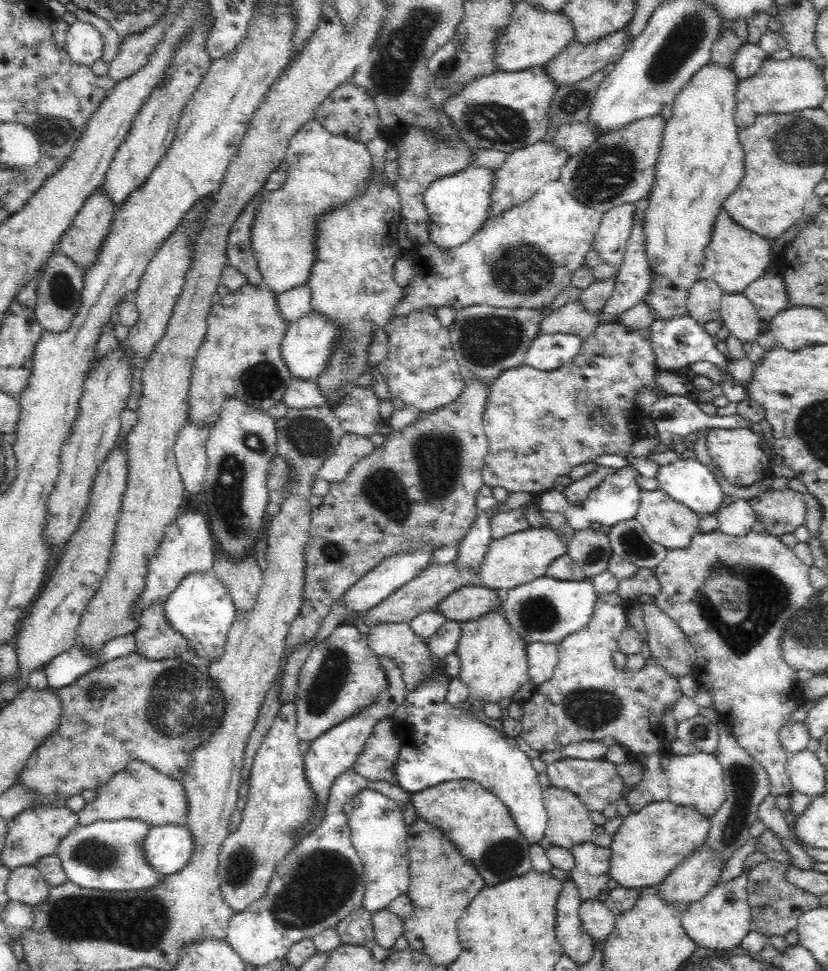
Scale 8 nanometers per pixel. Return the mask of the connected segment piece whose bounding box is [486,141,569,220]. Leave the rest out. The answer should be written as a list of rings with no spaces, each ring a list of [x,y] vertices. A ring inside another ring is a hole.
[[[542,141],[525,146],[524,149],[507,154],[506,161],[500,170],[492,175],[492,190],[490,190],[490,210],[486,219],[491,219],[504,211],[518,206],[531,199],[537,190],[540,190],[547,182],[558,181],[561,169],[569,160],[567,152],[563,148],[544,144]]]

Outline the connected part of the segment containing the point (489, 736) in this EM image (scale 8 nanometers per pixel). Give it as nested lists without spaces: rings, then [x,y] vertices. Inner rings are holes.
[[[432,674],[431,679],[405,696],[405,702],[393,715],[401,740],[395,764],[397,784],[409,793],[462,779],[470,779],[487,788],[507,806],[524,841],[531,846],[532,868],[539,873],[550,873],[553,866],[547,851],[538,845],[545,837],[548,815],[531,758],[520,751],[515,740],[506,737],[503,731],[482,724],[468,712],[463,714],[460,704],[449,704],[447,688],[443,674]]]

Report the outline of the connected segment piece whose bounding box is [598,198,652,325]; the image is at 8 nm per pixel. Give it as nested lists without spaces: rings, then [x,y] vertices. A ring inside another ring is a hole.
[[[648,199],[639,200],[634,203],[634,212],[632,212],[633,226],[630,236],[630,242],[628,242],[623,263],[618,267],[616,275],[614,277],[614,286],[612,286],[612,294],[608,296],[606,304],[602,306],[599,313],[599,324],[614,323],[618,318],[624,314],[627,310],[630,310],[633,306],[636,306],[642,298],[646,296],[646,292],[650,290],[650,284],[652,284],[652,273],[650,273],[650,267],[648,267],[648,259],[646,259],[646,247],[644,247],[644,230],[642,227],[644,221],[644,211],[648,206]]]

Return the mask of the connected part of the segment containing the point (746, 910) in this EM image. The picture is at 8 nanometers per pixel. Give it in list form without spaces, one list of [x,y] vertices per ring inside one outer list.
[[[747,871],[730,883],[712,887],[698,902],[687,906],[681,925],[698,947],[708,949],[732,950],[741,946],[743,938],[751,931],[751,913],[747,898],[749,881]]]

